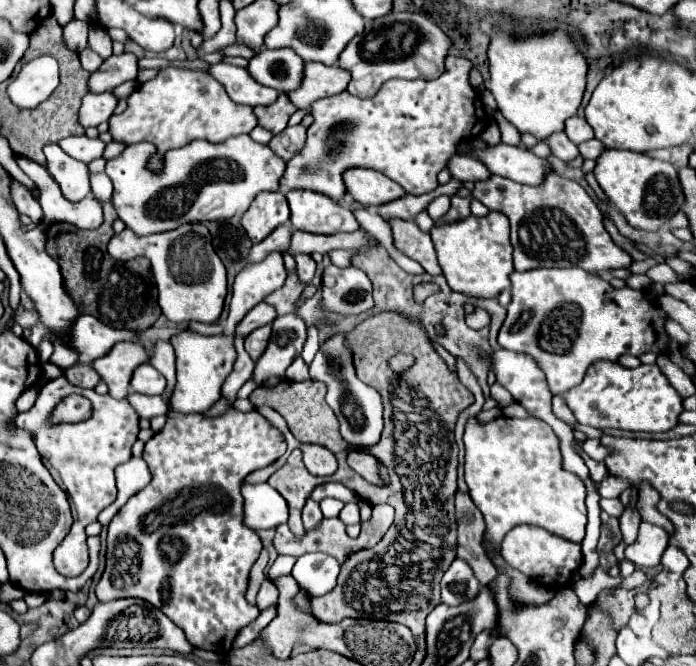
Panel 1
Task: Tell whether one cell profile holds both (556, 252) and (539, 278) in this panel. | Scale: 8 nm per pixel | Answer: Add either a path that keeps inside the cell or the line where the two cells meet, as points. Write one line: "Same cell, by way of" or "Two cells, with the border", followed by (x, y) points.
Two cells, with the border (515, 270), (519, 272), (526, 272), (537, 268), (568, 268), (578, 266), (581, 267), (581, 270), (584, 270), (589, 274), (599, 276), (604, 275)

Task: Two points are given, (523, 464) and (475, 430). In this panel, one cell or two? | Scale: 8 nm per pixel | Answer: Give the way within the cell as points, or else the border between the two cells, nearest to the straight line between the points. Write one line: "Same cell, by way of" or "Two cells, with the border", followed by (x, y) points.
Same cell, by way of (486, 448)

